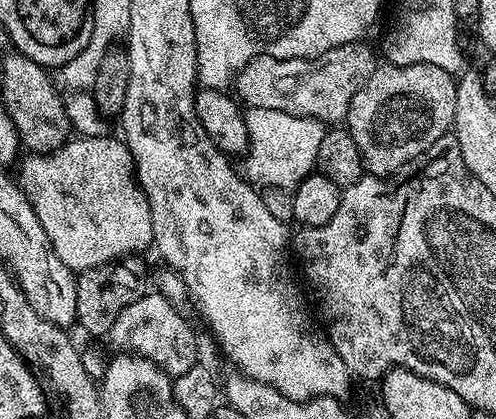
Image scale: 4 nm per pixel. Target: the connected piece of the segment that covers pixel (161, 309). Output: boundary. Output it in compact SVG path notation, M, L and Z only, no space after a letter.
M146 292L145 296L121 312L119 319L115 321L111 340L118 345L118 350L147 358L174 379L182 377L184 373L191 371L193 365L198 364L199 357L197 337L181 311L160 293Z

